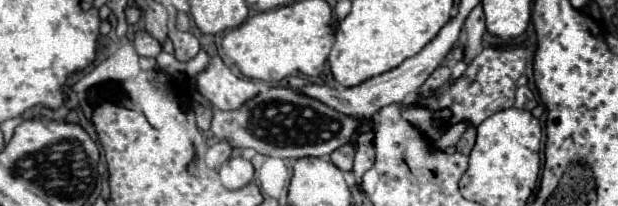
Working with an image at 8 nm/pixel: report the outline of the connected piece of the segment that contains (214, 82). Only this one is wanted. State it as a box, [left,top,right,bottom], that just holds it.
[195,55,257,109]

